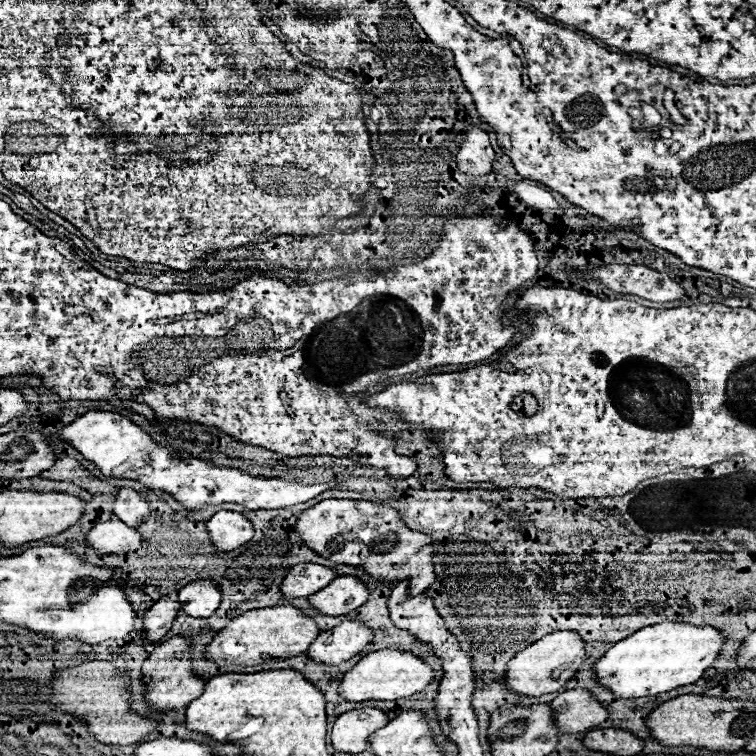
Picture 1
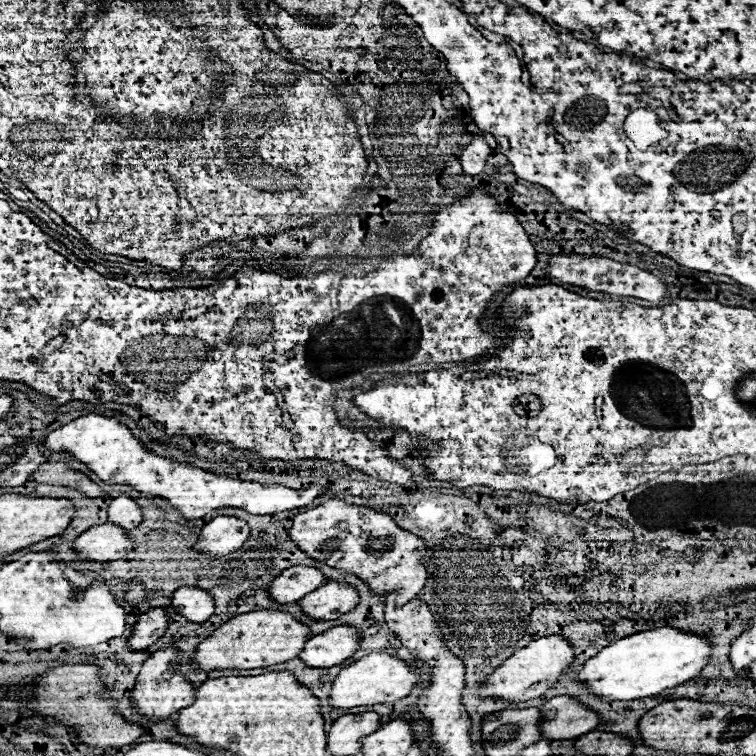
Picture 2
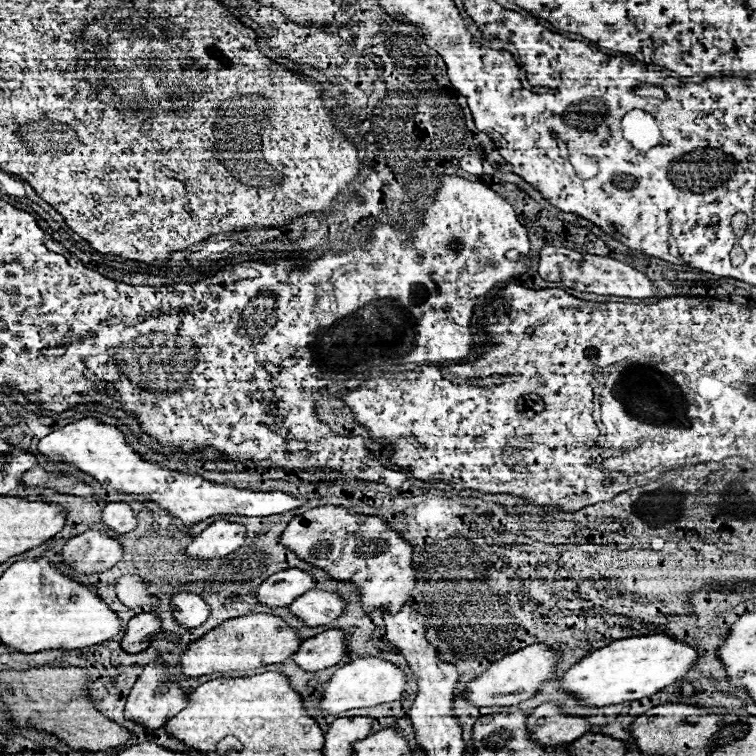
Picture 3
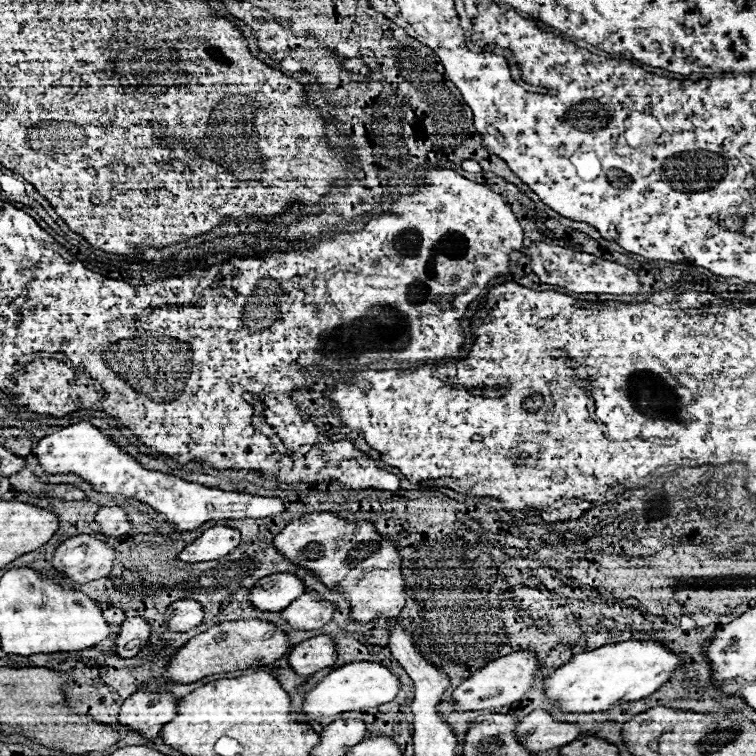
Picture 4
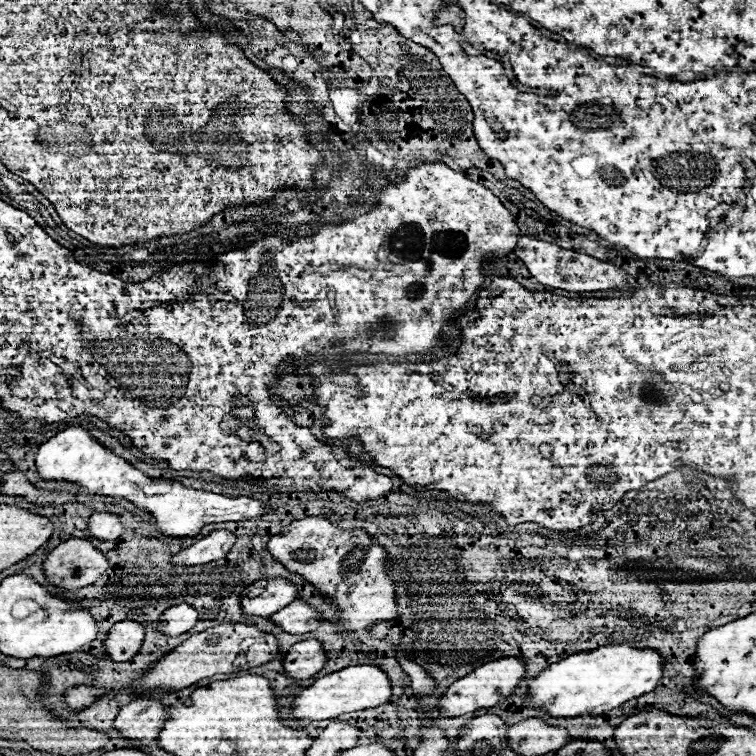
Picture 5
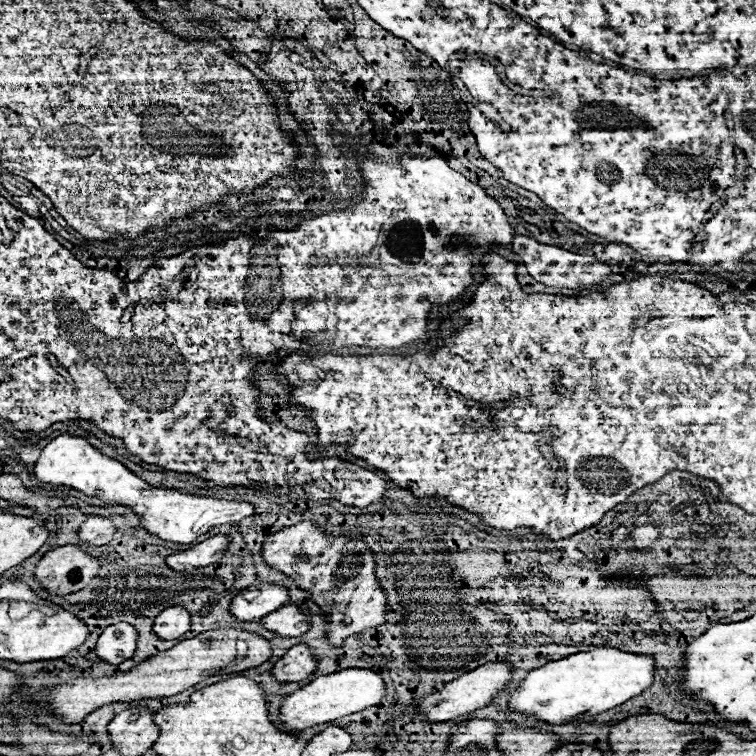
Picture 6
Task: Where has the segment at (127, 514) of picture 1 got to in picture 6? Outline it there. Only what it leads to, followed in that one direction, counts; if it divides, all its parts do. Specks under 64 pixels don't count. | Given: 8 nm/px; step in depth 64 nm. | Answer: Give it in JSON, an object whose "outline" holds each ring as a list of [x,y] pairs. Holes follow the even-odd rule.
{"outline":[[[90,516],[82,526],[80,526],[80,542],[88,542],[92,546],[102,546],[108,544],[114,534],[118,532],[118,528],[114,526],[114,522],[106,516]]]}

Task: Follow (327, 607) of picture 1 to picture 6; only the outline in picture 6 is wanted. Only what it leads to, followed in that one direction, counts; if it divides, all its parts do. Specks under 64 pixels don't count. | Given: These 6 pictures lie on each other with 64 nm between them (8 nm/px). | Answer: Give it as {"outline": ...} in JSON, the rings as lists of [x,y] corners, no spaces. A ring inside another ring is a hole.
{"outline":[[[288,604],[288,606],[282,606],[278,608],[276,612],[264,616],[260,622],[276,632],[278,636],[302,636],[304,632],[310,630],[310,622],[308,622],[308,614],[302,612],[300,606],[296,604]]]}

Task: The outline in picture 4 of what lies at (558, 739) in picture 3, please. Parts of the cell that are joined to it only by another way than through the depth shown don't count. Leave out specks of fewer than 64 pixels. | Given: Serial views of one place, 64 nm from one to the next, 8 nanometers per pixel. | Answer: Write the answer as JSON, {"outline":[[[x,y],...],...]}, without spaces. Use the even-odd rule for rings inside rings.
{"outline":[[[534,710],[522,718],[516,726],[518,740],[530,752],[542,752],[552,748],[562,748],[572,740],[580,738],[580,728],[574,722],[556,722],[546,710]]]}

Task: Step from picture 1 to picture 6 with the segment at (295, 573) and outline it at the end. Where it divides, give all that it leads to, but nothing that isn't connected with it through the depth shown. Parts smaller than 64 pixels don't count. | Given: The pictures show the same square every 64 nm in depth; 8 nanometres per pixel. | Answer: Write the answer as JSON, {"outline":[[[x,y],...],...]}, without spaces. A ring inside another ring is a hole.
{"outline":[[[256,584],[250,588],[244,588],[236,594],[236,598],[230,604],[232,614],[242,622],[252,622],[268,616],[276,608],[284,606],[288,602],[288,588],[278,584]]]}

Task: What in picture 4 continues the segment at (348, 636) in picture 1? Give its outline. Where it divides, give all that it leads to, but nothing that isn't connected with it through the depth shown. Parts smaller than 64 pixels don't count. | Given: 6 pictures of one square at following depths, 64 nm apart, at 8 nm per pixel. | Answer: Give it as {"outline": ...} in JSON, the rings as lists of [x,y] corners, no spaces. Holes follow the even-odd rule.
{"outline":[[[320,634],[296,644],[288,656],[288,662],[292,668],[296,668],[296,672],[300,672],[300,676],[312,676],[322,668],[334,666],[336,656],[332,636]]]}

